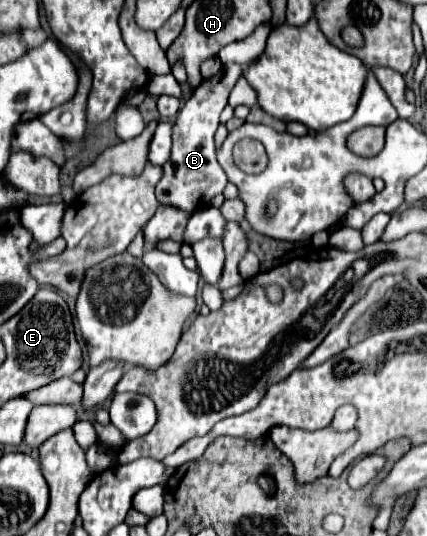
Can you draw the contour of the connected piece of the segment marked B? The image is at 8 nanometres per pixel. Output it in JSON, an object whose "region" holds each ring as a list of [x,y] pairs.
{"region":[[[225,65],[215,77],[203,79],[203,83],[193,91],[191,99],[177,113],[171,163],[167,161],[167,165],[163,165],[163,179],[155,189],[161,205],[177,207],[185,213],[195,213],[203,207],[209,207],[213,197],[223,193],[227,185],[227,175],[215,159],[215,131],[219,127],[219,115],[225,109],[229,93],[241,73],[243,69],[239,65]]]}

